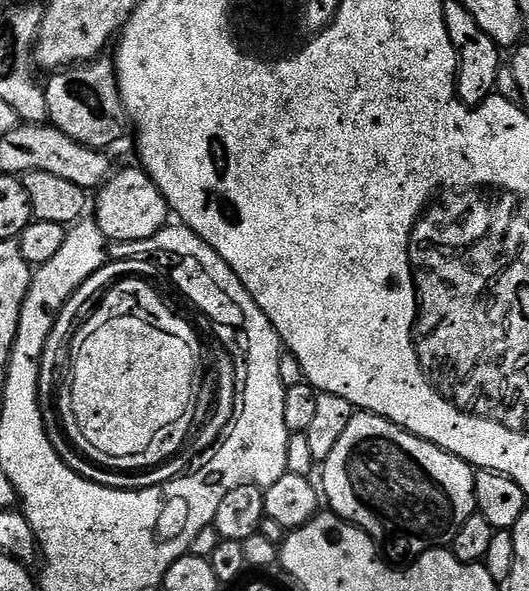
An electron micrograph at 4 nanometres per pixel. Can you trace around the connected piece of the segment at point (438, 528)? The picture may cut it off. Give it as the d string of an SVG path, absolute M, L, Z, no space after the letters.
M355 413L352 417L352 422L348 424L348 429L340 436L340 442L337 443L336 449L332 449L332 454L326 458L326 462L321 464L320 475L322 471L322 483L320 482L320 491L330 502L329 510L333 514L338 515L341 519L345 519L348 523L353 523L354 526L366 532L371 539L380 541L381 546L386 546L385 554L387 556L395 555L396 558L402 559L405 555L409 557L417 557L424 554L426 551L435 549L446 549L453 544L456 533L460 533L460 525L464 525L464 521L468 521L468 517L472 517L476 513L476 504L474 501L474 476L475 468L471 467L460 457L456 457L452 453L448 453L444 449L440 449L435 443L430 443L427 439L421 439L411 433L405 431L403 427L397 427L392 421L388 421L379 415L371 415L369 413Z

